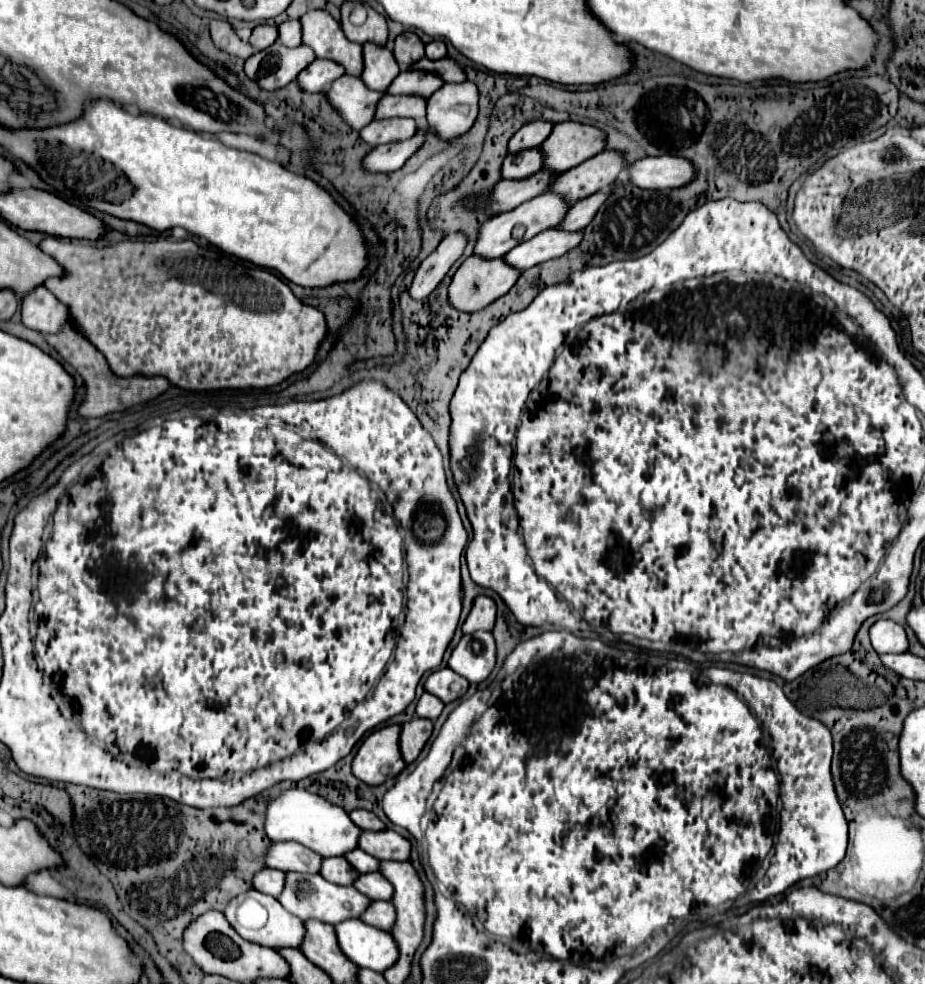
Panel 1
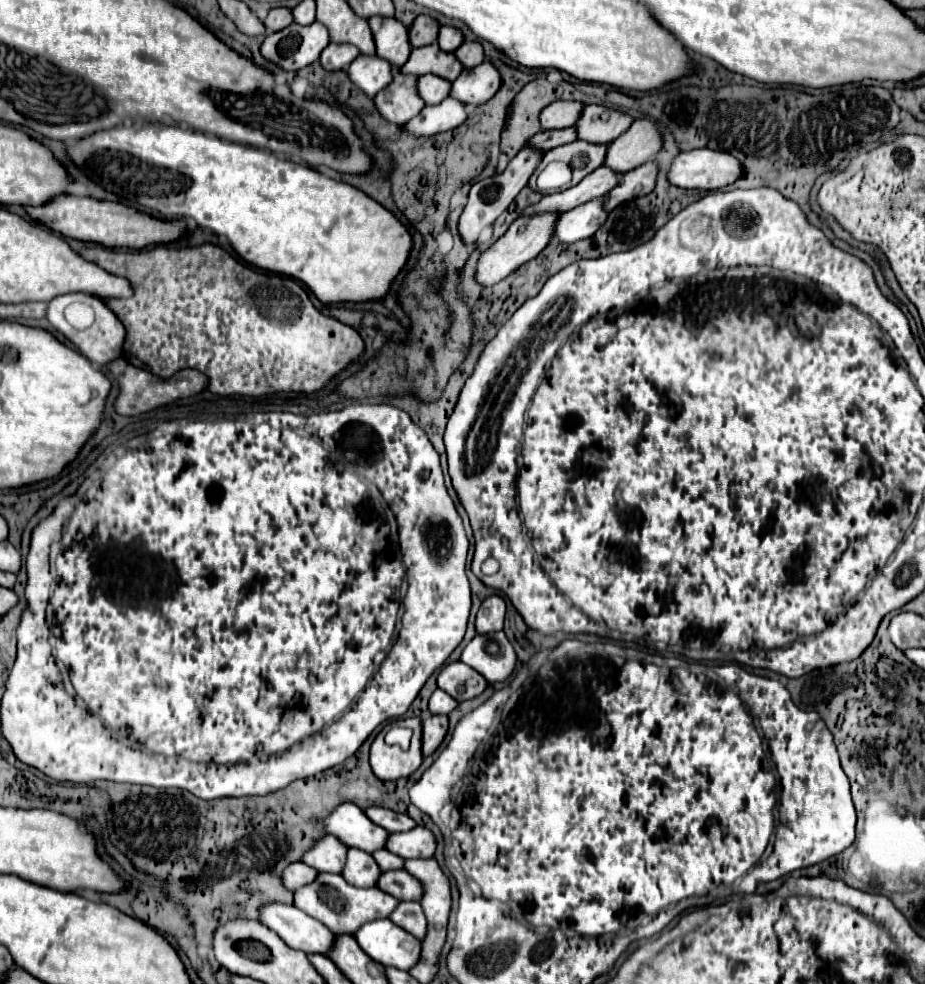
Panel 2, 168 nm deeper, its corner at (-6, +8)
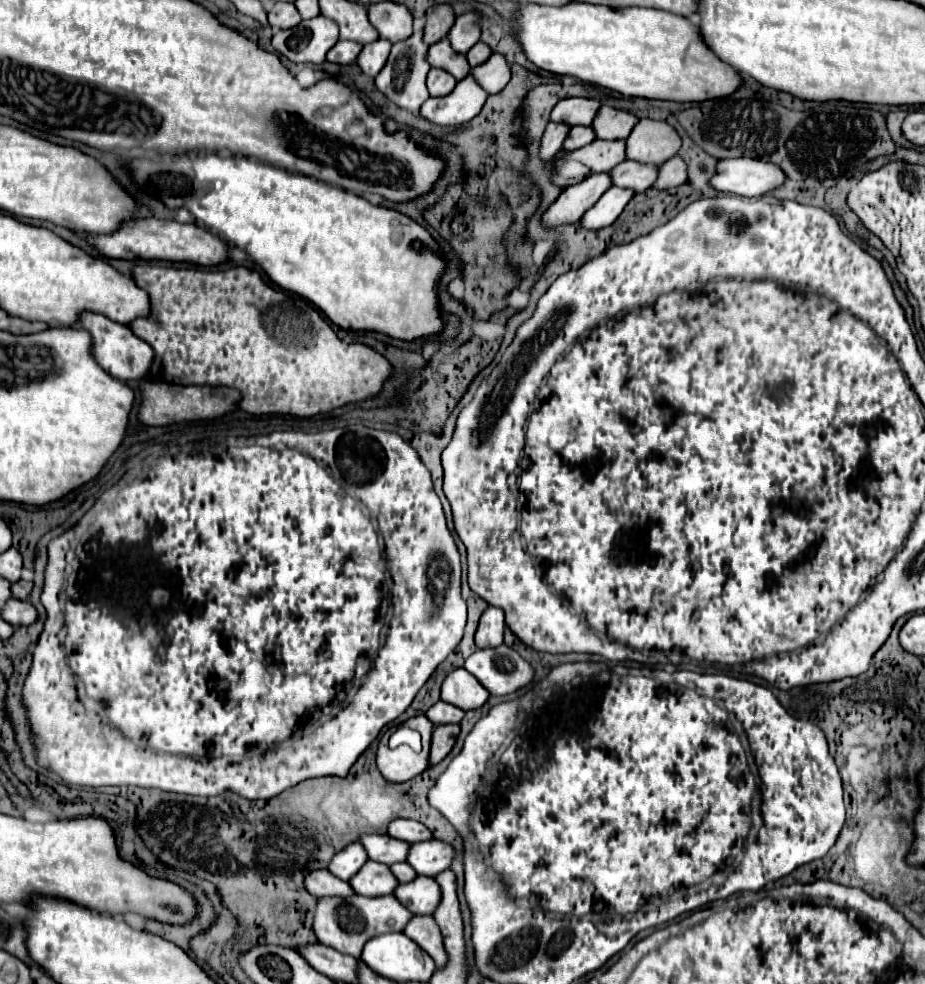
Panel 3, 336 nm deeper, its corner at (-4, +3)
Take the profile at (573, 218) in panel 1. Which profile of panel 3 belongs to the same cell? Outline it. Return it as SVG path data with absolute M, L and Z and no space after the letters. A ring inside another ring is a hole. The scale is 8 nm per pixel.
M673 156L671 160L659 166L659 180L655 182L653 188L659 188L659 190L673 188L683 184L685 180L687 180L687 164L683 162L681 156Z

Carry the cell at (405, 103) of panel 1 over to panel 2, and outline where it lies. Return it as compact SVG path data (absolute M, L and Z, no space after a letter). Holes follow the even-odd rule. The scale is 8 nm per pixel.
M421 75L417 79L417 93L421 93L421 99L425 105L437 105L449 95L451 83L445 79L439 79L437 75Z

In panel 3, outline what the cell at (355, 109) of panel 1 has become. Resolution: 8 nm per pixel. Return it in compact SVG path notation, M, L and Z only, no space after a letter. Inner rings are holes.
M375 40L367 46L363 46L361 54L357 56L357 64L361 66L361 70L367 74L367 76L377 76L379 70L385 66L387 62L387 56L389 56L389 50L391 50L391 42L389 40Z

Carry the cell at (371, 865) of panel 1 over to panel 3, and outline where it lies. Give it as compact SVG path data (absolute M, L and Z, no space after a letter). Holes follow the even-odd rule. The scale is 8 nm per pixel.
M401 862L401 864L393 864L391 866L391 870L395 872L395 876L399 878L399 882L401 884L405 884L405 882L411 882L411 880L415 880L417 878L417 872L407 864L407 862Z

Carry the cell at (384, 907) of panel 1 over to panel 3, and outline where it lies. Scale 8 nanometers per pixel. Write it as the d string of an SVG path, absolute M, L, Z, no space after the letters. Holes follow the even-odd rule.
M415 916L403 932L405 932L405 936L409 936L413 942L417 942L435 960L437 968L443 968L443 964L447 964L447 952L443 948L443 936L441 936L439 926L435 924L433 916Z

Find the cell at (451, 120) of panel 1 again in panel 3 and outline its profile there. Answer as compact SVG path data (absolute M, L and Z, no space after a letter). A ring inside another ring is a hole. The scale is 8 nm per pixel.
M493 54L485 64L473 68L471 74L489 94L497 94L511 80L511 66L503 54Z

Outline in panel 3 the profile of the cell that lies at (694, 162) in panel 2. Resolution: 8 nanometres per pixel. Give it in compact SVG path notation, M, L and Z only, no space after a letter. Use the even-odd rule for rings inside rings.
M731 158L719 162L711 186L721 192L757 198L773 192L773 188L781 188L783 180L783 170L777 164L755 158Z

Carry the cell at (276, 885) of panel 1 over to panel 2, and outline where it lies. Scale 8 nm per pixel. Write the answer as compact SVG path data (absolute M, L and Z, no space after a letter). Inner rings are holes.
M291 863L283 873L281 873L281 881L283 881L283 887L289 889L289 891L295 891L297 887L301 885L307 885L311 883L311 879L317 877L317 871L305 863Z

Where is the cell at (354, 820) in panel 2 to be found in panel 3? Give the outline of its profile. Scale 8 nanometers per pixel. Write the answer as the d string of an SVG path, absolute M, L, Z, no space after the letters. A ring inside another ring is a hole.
M367 834L361 836L359 842L365 846L367 854L371 860L381 862L381 864L397 864L397 862L405 862L407 860L407 852L409 852L409 842L391 838L387 834Z

